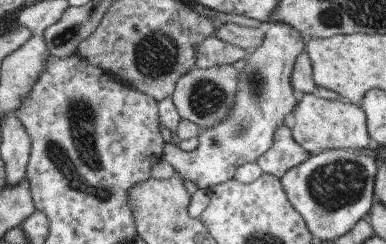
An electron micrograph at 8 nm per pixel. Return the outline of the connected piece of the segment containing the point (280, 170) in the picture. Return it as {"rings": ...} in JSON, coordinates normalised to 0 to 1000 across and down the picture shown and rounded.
{"rings":[[[728,512],[710,545],[702,607],[663,656],[674,672],[676,713],[705,713],[725,734],[756,689],[793,664],[798,631],[754,557],[754,533]]]}

